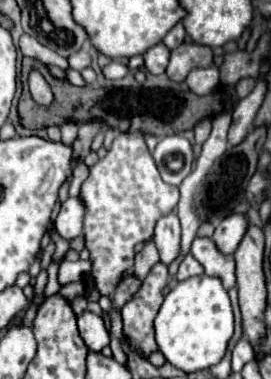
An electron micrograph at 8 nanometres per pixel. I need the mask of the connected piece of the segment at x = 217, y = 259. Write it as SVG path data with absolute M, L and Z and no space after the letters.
M194 239L190 251L202 263L202 267L208 275L220 277L226 289L236 287L236 263L234 263L234 259L226 257L216 247L216 243L212 243L212 239Z

